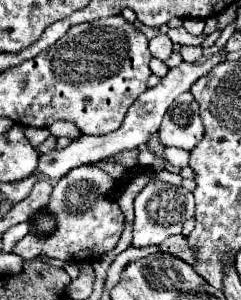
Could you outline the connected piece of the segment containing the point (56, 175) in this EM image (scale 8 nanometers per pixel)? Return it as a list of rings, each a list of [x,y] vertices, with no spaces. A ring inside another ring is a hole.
[[[220,51],[218,55],[210,57],[204,65],[196,65],[196,63],[180,63],[178,67],[170,69],[162,79],[160,83],[154,87],[154,89],[148,89],[144,91],[136,101],[134,105],[128,109],[126,113],[126,119],[124,123],[120,125],[120,129],[112,131],[112,133],[106,133],[106,135],[82,135],[78,141],[72,141],[66,149],[62,151],[50,151],[46,155],[40,155],[40,163],[38,163],[38,171],[42,175],[46,175],[48,179],[62,179],[70,169],[74,167],[80,167],[80,165],[86,165],[86,163],[96,163],[96,161],[102,161],[102,159],[110,159],[122,151],[130,151],[130,149],[136,149],[140,145],[144,145],[148,141],[148,137],[152,133],[156,133],[160,129],[160,123],[162,123],[162,117],[164,113],[168,111],[168,107],[172,105],[172,101],[184,93],[184,91],[190,91],[192,83],[196,79],[200,79],[202,75],[206,75],[214,65],[218,65],[220,61],[224,61],[224,51]]]

